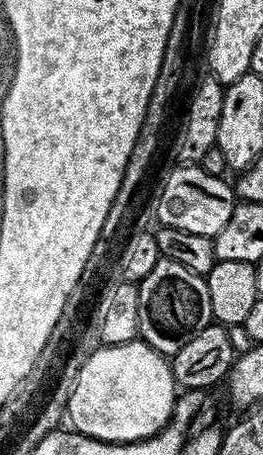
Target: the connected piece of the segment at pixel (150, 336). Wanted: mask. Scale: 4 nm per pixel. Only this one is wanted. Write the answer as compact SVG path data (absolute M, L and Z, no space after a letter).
M160 258L157 266L149 270L144 280L138 281L139 297L141 298L141 310L139 311L139 336L141 340L163 357L170 358L193 338L193 334L201 334L207 324L212 323L209 310L209 286L204 277L193 274L193 270L185 270L181 262L173 262Z

